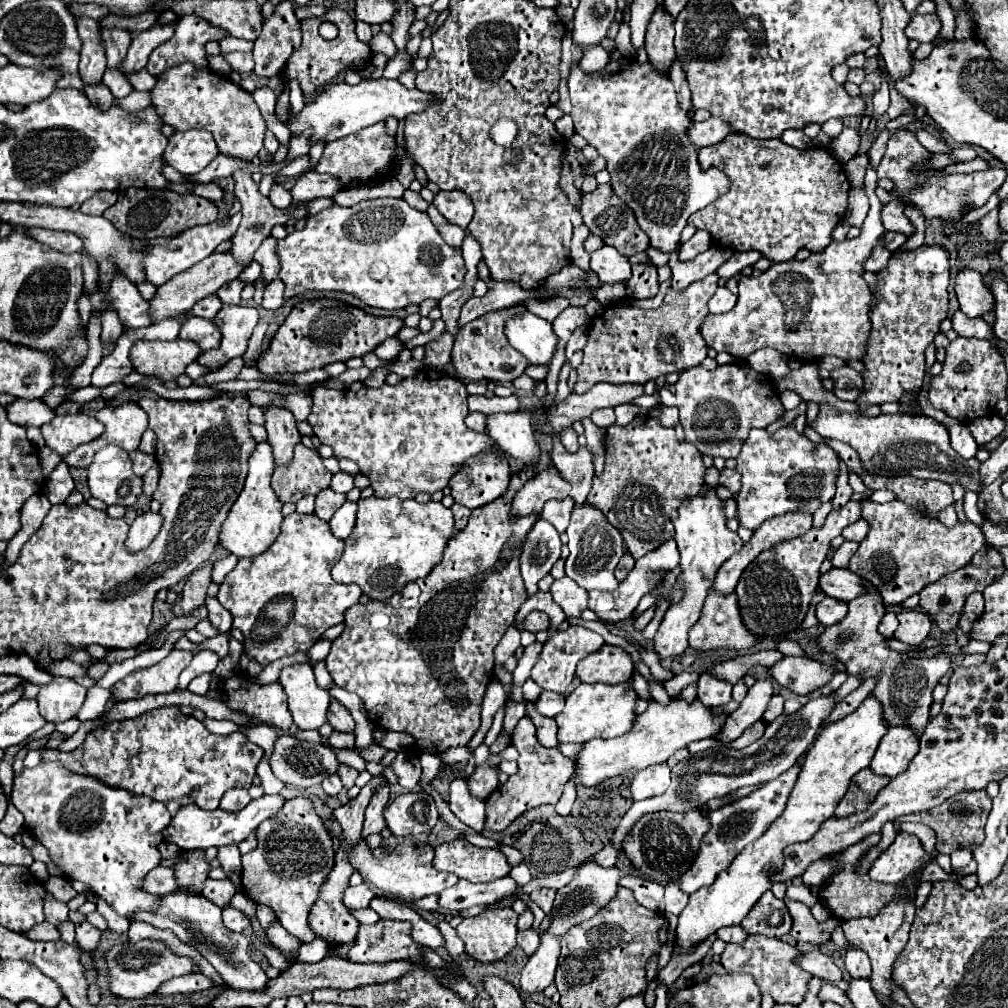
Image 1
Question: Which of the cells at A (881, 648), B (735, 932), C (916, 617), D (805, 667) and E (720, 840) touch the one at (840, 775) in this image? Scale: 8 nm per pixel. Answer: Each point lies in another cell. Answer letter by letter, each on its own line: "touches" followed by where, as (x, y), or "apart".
A: touches (882, 709)
B: touches (727, 926)
C: apart
D: apart
E: touches (757, 837)

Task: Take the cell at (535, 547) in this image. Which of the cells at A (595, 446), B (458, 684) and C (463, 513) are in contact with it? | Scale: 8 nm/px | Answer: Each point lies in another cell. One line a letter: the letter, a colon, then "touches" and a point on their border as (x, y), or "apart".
A: apart
B: touches (520, 556)
C: apart

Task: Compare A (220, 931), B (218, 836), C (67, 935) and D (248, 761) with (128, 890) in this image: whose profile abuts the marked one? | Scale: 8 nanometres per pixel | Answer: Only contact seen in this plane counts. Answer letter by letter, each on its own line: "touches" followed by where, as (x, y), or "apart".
A: touches (146, 910)
B: touches (164, 828)
C: apart
D: touches (104, 782)

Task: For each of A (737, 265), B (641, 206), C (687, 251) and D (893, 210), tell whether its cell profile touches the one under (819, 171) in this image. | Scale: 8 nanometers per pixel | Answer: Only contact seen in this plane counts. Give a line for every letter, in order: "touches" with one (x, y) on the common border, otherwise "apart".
A: touches (749, 250)
B: touches (717, 197)
C: touches (709, 232)
D: apart

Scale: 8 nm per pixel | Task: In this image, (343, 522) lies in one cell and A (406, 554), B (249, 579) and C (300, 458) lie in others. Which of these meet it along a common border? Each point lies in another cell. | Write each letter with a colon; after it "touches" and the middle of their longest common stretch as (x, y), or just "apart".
A: touches (353, 521)
B: touches (332, 534)
C: apart

